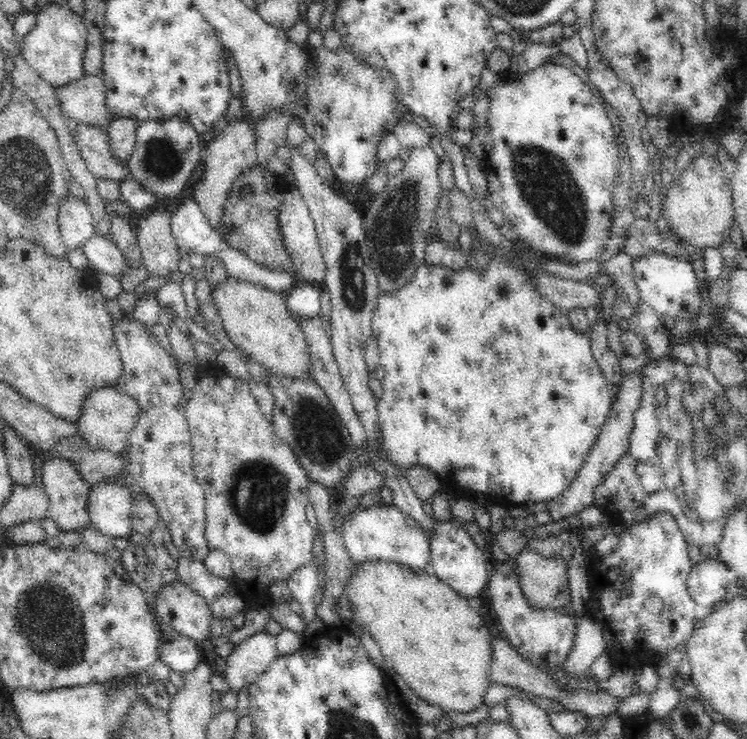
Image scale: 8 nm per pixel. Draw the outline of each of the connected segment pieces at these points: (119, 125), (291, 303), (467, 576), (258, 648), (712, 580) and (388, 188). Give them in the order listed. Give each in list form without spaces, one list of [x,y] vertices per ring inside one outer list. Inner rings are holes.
[[[122,116],[114,118],[106,128],[111,151],[120,160],[127,160],[135,145],[139,118]]]
[[[310,282],[298,284],[294,289],[285,293],[288,308],[294,315],[305,318],[305,320],[320,316],[322,289],[321,285]]]
[[[436,520],[430,535],[430,571],[462,596],[474,598],[482,594],[492,572],[489,553],[478,548],[472,540],[473,536],[459,523]]]
[[[258,630],[234,646],[225,663],[225,682],[237,693],[248,687],[279,655],[277,636]]]
[[[707,558],[692,566],[687,580],[690,596],[704,606],[714,606],[724,600],[726,582],[728,582],[729,568],[725,561]],[[719,602],[719,603],[718,603]]]
[[[435,145],[411,149],[404,166],[395,175],[389,176],[384,190],[364,212],[362,228],[379,291],[394,291],[402,287],[415,274],[418,265],[425,262],[425,248],[435,226],[434,214],[442,190],[437,173],[441,153]]]

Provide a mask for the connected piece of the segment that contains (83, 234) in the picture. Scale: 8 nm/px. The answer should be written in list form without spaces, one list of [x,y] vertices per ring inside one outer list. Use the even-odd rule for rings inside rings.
[[[71,194],[62,200],[59,213],[62,244],[72,250],[84,248],[88,240],[95,235],[92,213],[86,200]]]

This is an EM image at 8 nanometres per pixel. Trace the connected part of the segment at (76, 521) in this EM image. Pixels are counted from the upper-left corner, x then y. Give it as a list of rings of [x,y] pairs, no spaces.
[[[62,456],[46,458],[41,472],[42,488],[46,491],[50,501],[49,518],[54,520],[61,530],[75,530],[80,532],[91,526],[89,519],[89,496],[92,484],[82,478],[81,471],[70,460]]]

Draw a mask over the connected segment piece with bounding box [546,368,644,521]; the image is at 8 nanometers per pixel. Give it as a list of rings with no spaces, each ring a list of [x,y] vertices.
[[[640,370],[621,380],[618,396],[612,404],[609,417],[601,428],[594,446],[590,449],[582,468],[578,471],[574,482],[559,496],[546,504],[546,510],[552,515],[551,520],[558,521],[581,513],[592,505],[594,490],[603,481],[608,471],[626,454],[629,447],[629,436],[634,428],[634,413],[638,410],[644,396],[643,372]]]

